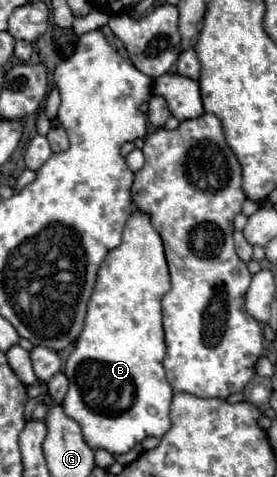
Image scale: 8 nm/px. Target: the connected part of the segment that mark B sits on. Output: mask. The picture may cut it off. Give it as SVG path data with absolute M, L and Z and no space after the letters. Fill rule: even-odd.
M135 208L133 214L129 216L127 220L127 226L125 226L125 232L123 232L123 240L117 248L109 250L109 254L105 256L101 268L99 268L99 274L97 274L97 284L95 284L95 290L93 290L93 296L87 304L87 316L85 316L85 326L83 326L83 332L81 336L77 338L75 342L75 350L71 352L71 356L67 358L65 362L65 376L69 378L69 390L65 394L65 400L63 400L63 412L73 418L81 430L83 430L83 436L85 440L89 440L89 446L93 450L97 448L105 448L109 450L111 454L123 454L127 450L131 450L137 442L141 442L143 438L147 436L163 436L169 428L171 428L171 416L169 416L169 408L171 408L171 398L173 398L173 390L165 378L165 370L163 370L163 358L165 358L165 340L163 340L163 326L161 326L161 298L169 292L171 288L171 282L169 282L169 268L167 268L167 260L165 260L165 250L163 250L163 240L159 236L159 232L155 230L153 222L151 222L151 216L145 214L143 210Z

